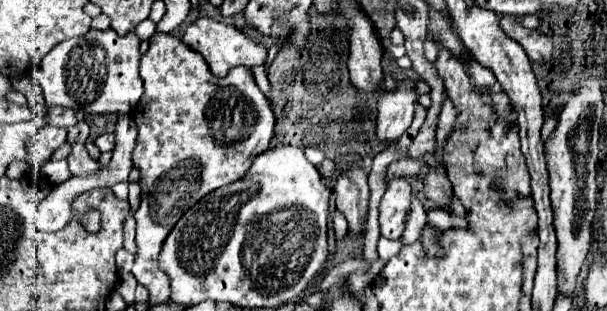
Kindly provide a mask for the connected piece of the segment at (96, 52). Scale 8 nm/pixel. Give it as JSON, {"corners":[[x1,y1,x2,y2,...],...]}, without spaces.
{"corners":[[90,30,84,38,70,38,52,48,34,72,34,82,40,88,46,106,64,106,72,110,82,110,88,114,128,114,136,108,142,96,142,78,138,74,140,66,140,38,134,32,118,36,114,30]]}

